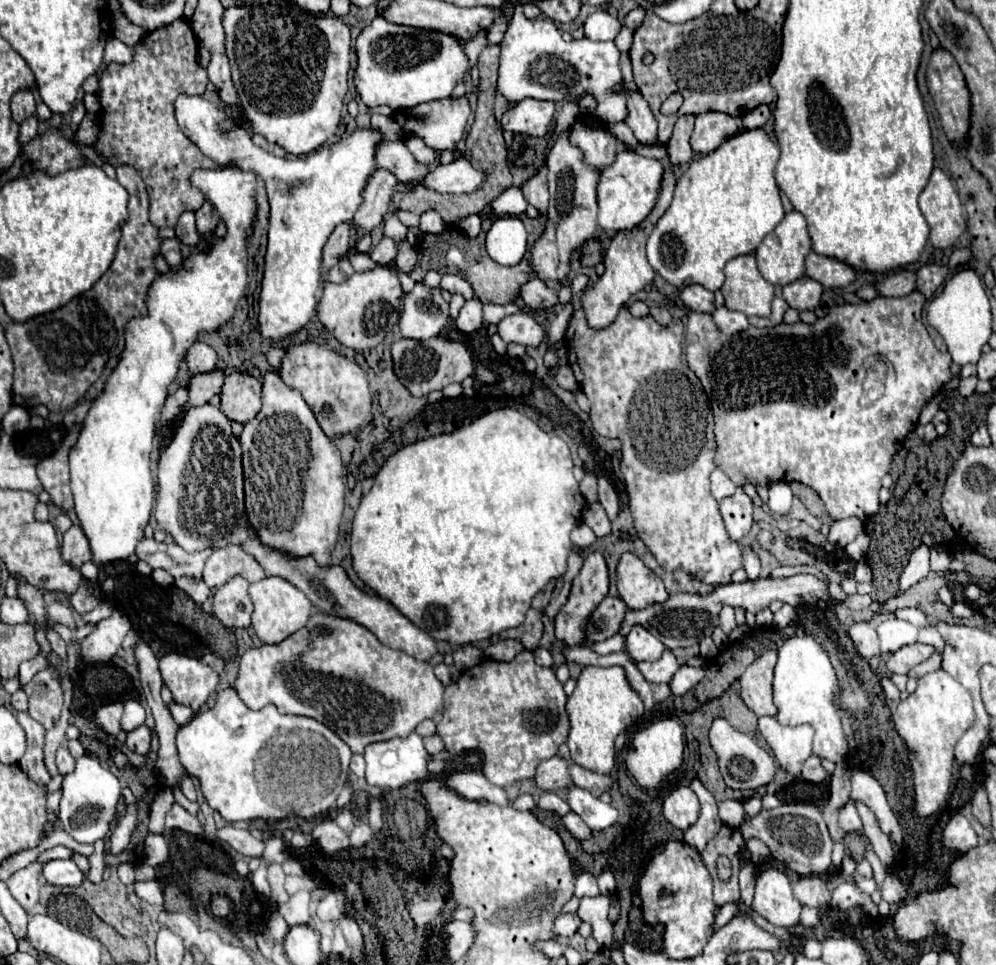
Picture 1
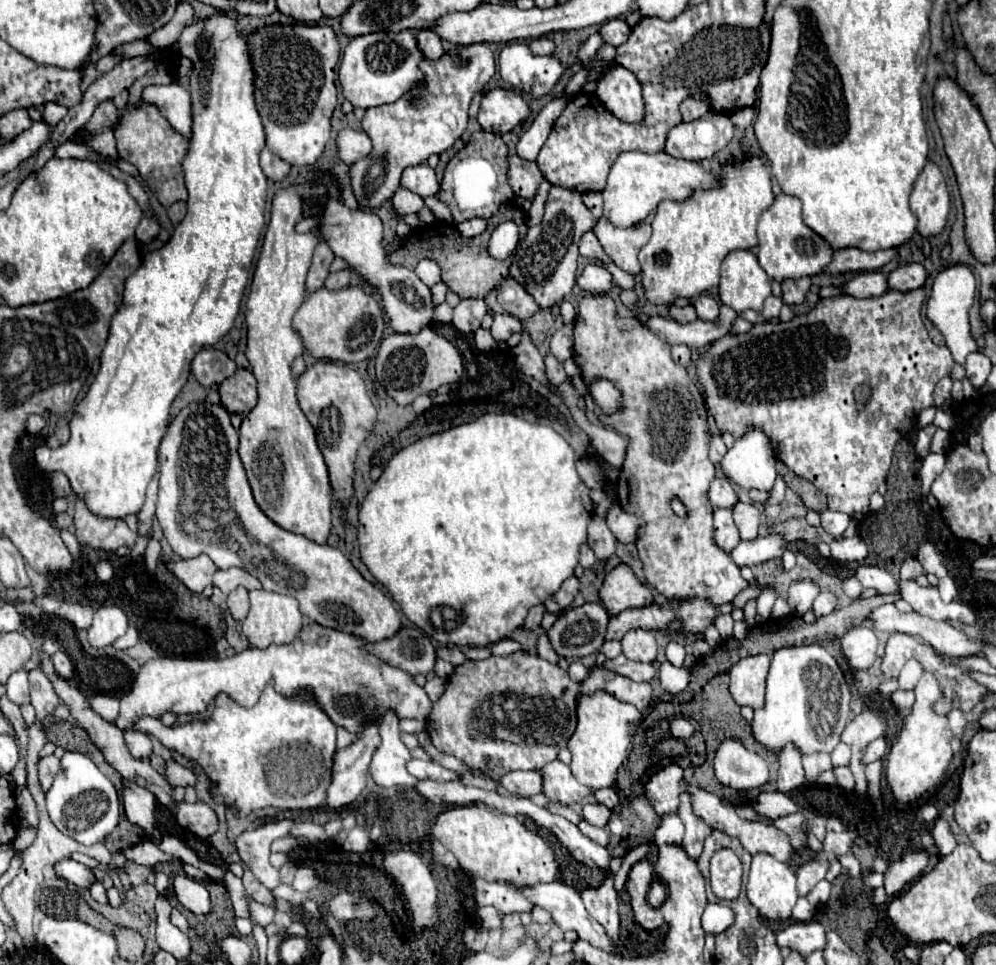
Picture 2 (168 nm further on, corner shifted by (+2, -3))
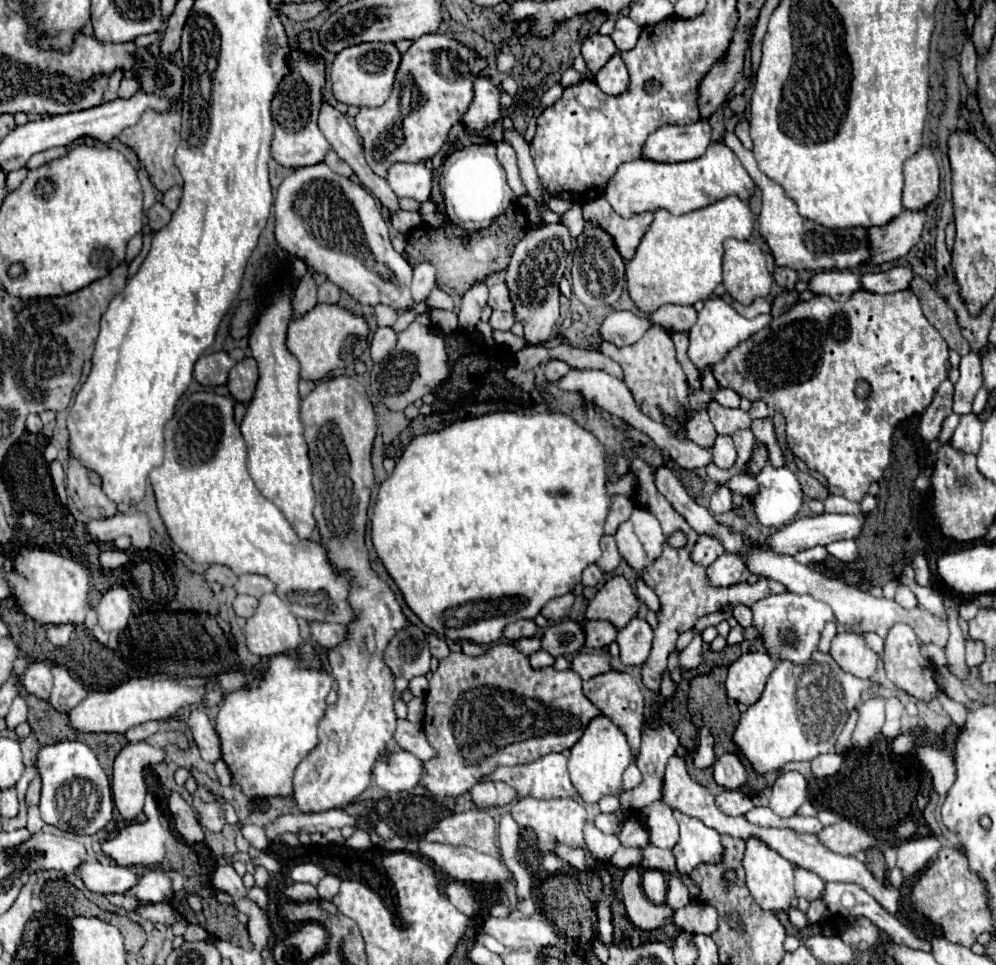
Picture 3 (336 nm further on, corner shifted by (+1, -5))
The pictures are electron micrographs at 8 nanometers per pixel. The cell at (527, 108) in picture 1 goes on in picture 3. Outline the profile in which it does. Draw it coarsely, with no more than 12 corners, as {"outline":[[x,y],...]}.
{"outline":[[486,77],[462,123],[482,131],[502,119],[500,89]]}

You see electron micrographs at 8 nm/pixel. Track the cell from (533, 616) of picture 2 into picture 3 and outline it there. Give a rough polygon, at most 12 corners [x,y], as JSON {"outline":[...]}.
{"outline":[[518,619],[504,629],[504,637],[518,641],[534,637],[538,625],[532,619]]}

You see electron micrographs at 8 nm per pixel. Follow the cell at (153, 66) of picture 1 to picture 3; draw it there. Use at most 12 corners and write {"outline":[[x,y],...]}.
{"outline":[[142,115],[118,137],[160,193],[184,185],[174,165],[180,117]]}

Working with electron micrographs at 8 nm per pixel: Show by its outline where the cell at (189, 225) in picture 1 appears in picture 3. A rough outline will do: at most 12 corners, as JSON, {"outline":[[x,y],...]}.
{"outline":[[172,187],[164,193],[164,207],[174,213],[178,209],[182,189]]}

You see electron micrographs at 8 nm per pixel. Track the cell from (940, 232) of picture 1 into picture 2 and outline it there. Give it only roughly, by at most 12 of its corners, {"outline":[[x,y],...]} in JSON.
{"outline":[[927,161],[909,207],[923,237],[943,231],[949,193],[939,167]]}

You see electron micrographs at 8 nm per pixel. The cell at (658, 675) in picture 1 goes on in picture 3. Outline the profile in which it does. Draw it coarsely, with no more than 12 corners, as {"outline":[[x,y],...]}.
{"outline":[[578,653],[572,671],[582,679],[612,671],[608,655]]}

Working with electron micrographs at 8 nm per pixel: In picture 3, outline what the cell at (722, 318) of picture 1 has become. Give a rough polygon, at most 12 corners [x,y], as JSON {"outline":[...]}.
{"outline":[[632,311],[604,319],[604,341],[624,347],[636,343],[656,323]]}

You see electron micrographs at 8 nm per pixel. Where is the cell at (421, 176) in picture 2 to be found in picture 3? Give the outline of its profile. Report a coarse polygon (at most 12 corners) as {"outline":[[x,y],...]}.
{"outline":[[396,163],[388,185],[398,197],[424,203],[432,171],[424,163]]}

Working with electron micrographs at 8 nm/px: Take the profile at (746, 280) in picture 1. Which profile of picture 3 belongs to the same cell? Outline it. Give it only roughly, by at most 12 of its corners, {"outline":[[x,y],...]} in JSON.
{"outline":[[752,241],[724,243],[726,293],[750,305],[772,275]]}

